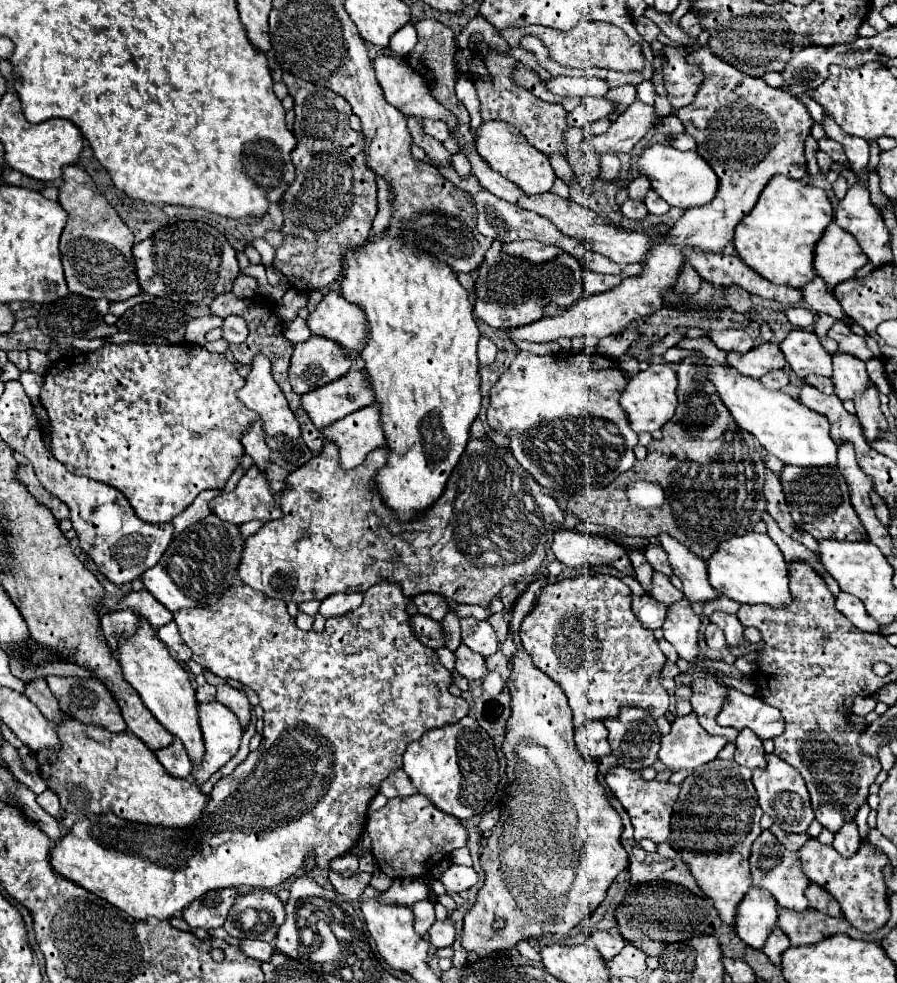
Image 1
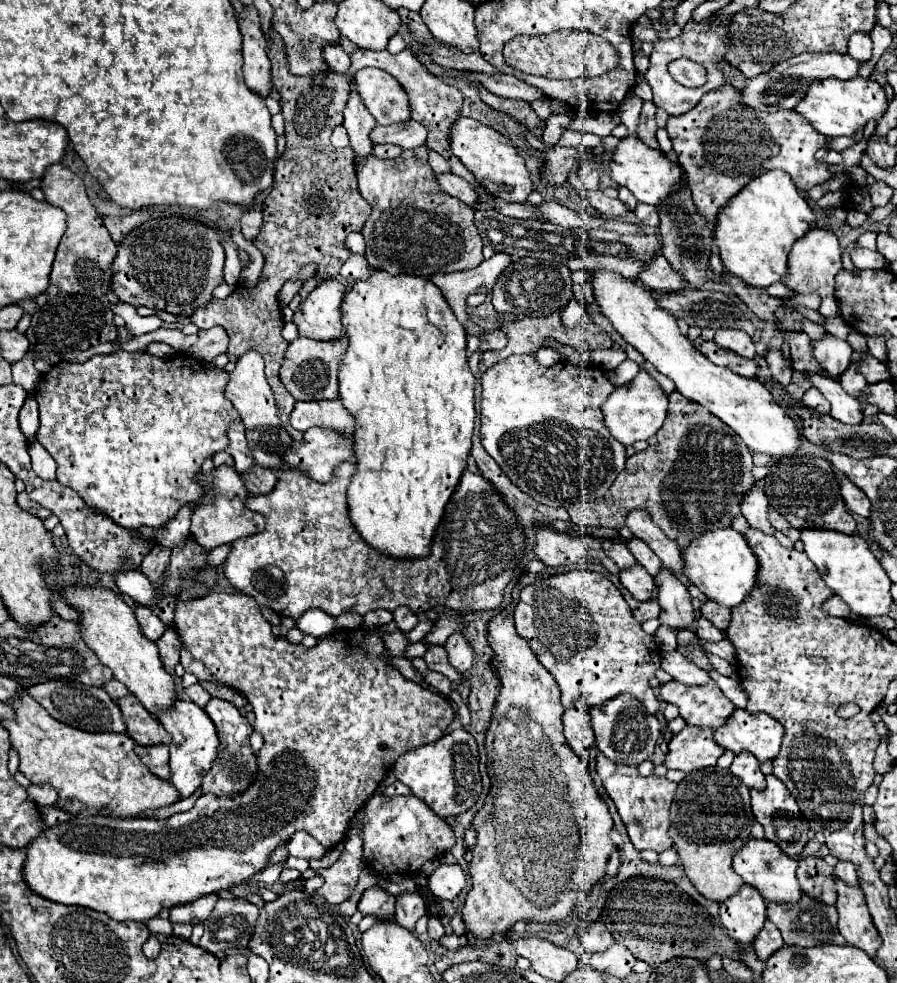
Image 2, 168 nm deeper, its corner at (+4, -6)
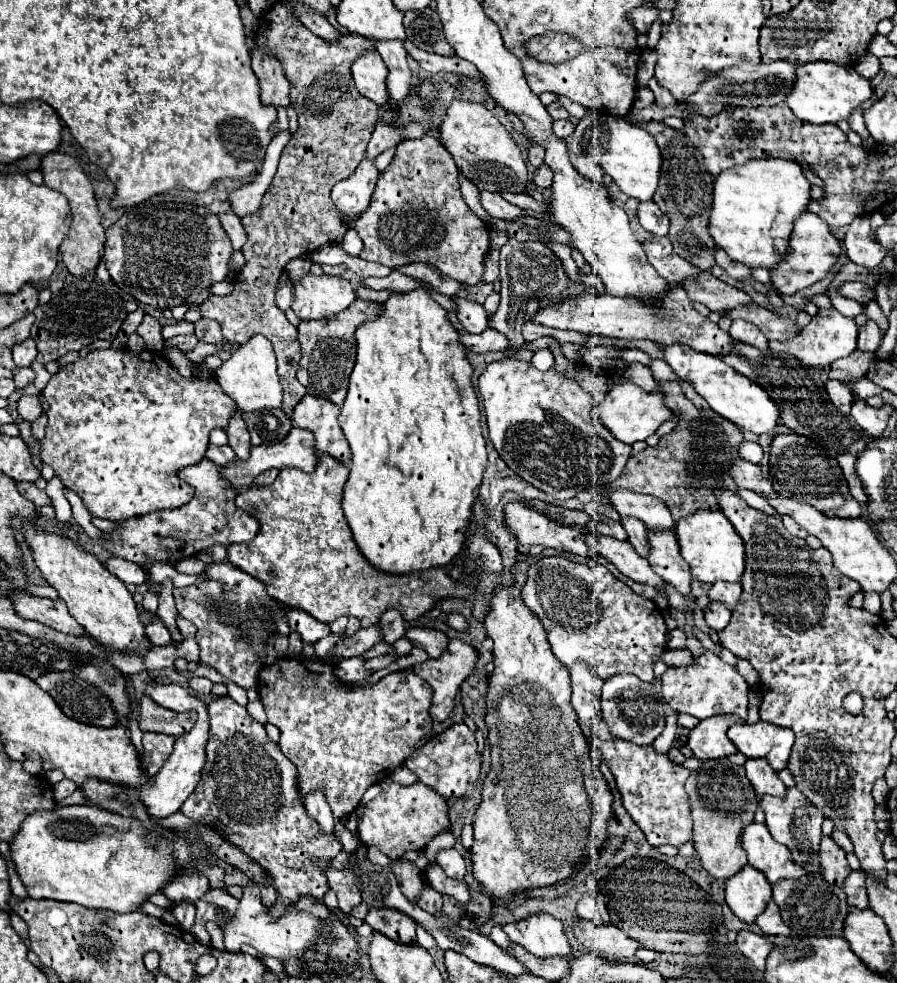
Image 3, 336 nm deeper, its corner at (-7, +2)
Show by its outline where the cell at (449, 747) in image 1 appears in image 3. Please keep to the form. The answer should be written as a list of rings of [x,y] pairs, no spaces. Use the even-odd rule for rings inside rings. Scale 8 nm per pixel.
[[[455,723],[443,733],[429,739],[425,745],[415,749],[411,757],[407,757],[405,765],[431,789],[435,789],[445,799],[453,797],[469,797],[475,789],[475,781],[481,771],[481,757],[477,753],[477,741],[471,729],[465,723]]]

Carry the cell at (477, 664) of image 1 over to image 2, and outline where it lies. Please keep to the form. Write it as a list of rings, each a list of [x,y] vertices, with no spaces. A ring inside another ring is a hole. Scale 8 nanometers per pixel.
[[[432,645],[426,655],[424,655],[428,667],[432,671],[438,671],[442,675],[446,675],[452,683],[462,683],[466,677],[462,673],[456,673],[456,669],[452,669],[452,665],[448,665],[448,653],[444,653],[442,645]]]

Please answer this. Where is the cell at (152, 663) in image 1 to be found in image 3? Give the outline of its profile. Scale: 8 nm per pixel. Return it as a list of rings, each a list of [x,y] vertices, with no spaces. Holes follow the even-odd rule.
[[[25,525],[23,533],[27,545],[33,551],[33,561],[37,569],[41,571],[45,581],[57,591],[57,595],[67,603],[69,613],[79,625],[85,627],[89,635],[117,651],[135,651],[143,655],[147,653],[151,643],[145,637],[145,627],[139,621],[139,611],[123,581],[109,573],[95,555],[77,547],[77,543],[73,543],[65,535],[49,533],[33,525]]]

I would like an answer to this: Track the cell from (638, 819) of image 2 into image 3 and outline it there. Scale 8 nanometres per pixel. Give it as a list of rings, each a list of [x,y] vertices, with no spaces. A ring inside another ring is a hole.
[[[595,721],[591,725],[591,731],[597,739],[597,747],[603,753],[603,759],[607,761],[617,789],[623,799],[623,807],[631,815],[631,819],[637,823],[637,827],[645,833],[647,841],[653,847],[659,845],[683,845],[691,839],[691,813],[689,813],[689,797],[683,789],[689,771],[677,763],[673,763],[667,755],[655,753],[653,745],[639,747],[631,745],[631,741],[623,741],[619,737],[613,737],[601,721]]]

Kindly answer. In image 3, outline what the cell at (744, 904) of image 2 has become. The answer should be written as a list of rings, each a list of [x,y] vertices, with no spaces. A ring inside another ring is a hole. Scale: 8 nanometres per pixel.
[[[745,865],[735,877],[725,881],[725,901],[729,909],[745,923],[753,923],[761,915],[771,899],[771,885],[759,869]]]

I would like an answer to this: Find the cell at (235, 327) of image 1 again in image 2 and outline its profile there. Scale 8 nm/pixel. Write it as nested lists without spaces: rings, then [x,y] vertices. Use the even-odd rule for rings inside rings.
[[[218,325],[208,331],[200,331],[200,341],[188,349],[188,355],[198,361],[212,363],[216,355],[226,353],[226,347],[228,347],[228,333],[224,333],[224,329],[220,329]]]

